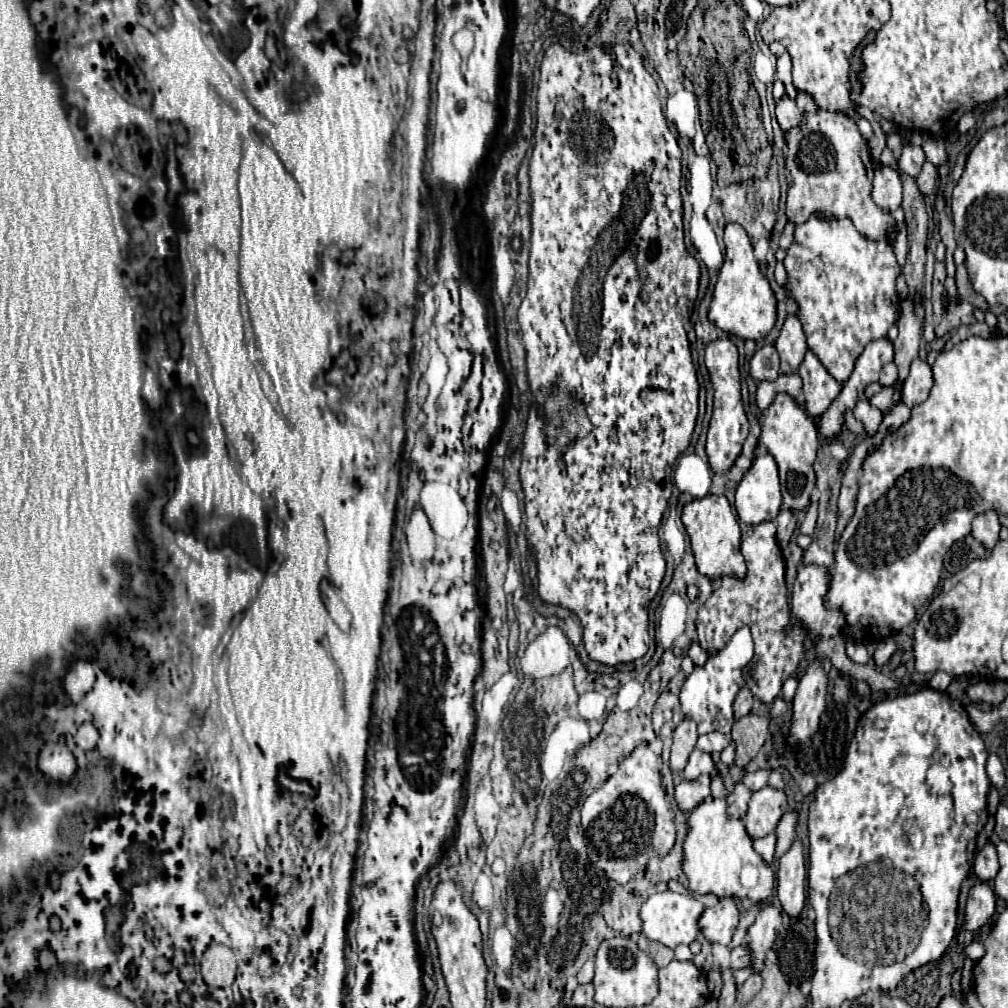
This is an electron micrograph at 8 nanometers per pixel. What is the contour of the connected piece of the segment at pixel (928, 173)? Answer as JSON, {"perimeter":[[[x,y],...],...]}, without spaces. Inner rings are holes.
{"perimeter":[[[927,159],[927,161],[923,163],[921,173],[915,177],[915,181],[917,181],[917,185],[919,185],[919,189],[921,189],[923,195],[933,195],[935,189],[937,189],[937,181],[939,181],[937,167]]]}

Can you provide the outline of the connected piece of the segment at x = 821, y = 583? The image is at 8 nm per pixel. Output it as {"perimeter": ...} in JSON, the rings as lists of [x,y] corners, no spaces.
{"perimeter":[[[801,563],[793,585],[791,619],[801,621],[807,631],[821,637],[835,637],[845,627],[841,609],[825,607],[825,595],[829,589],[829,569]]]}

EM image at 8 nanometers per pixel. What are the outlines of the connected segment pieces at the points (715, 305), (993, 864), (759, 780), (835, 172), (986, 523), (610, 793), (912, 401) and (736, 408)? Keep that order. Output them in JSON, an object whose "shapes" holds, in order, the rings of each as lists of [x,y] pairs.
{"shapes":[[[[729,223],[725,227],[725,261],[717,275],[717,285],[713,291],[713,301],[709,309],[709,319],[723,331],[737,335],[741,339],[761,341],[775,325],[777,319],[777,299],[767,281],[761,273],[761,267],[753,255],[753,245],[747,237],[747,231],[737,225]]],[[[987,841],[987,845],[977,853],[973,869],[981,881],[993,881],[995,879],[995,875],[999,871],[999,861],[997,861],[997,849],[991,841]]],[[[744,769],[742,781],[752,792],[755,792],[768,785],[769,773],[770,769],[756,772],[748,772]]],[[[817,109],[815,113],[803,113],[801,123],[785,133],[785,177],[789,181],[787,195],[787,219],[791,223],[805,223],[813,211],[821,211],[827,219],[849,217],[861,235],[885,241],[891,233],[893,213],[881,211],[873,203],[873,179],[867,177],[861,151],[865,139],[859,133],[855,119],[839,113]]],[[[985,511],[973,519],[973,537],[987,549],[993,549],[999,541],[999,515],[995,511]]],[[[639,745],[621,761],[619,771],[587,797],[581,821],[589,861],[615,883],[629,883],[651,859],[669,855],[675,845],[675,813],[661,783],[661,757],[647,745]]],[[[915,359],[909,379],[903,383],[903,401],[909,407],[915,407],[927,399],[931,387],[933,387],[933,371],[929,363],[925,359]]],[[[729,337],[711,341],[705,347],[705,365],[711,375],[711,383],[715,389],[715,407],[713,407],[713,419],[707,431],[707,457],[709,465],[715,473],[725,473],[735,459],[741,453],[743,441],[749,435],[749,421],[743,409],[743,397],[741,397],[741,375],[739,375],[739,353],[735,343]]]]}

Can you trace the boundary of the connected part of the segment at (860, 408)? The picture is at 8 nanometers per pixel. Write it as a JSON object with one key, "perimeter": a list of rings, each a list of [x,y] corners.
{"perimeter":[[[859,401],[853,409],[853,415],[867,427],[867,435],[873,435],[881,423],[881,411],[875,409],[869,401]]]}

